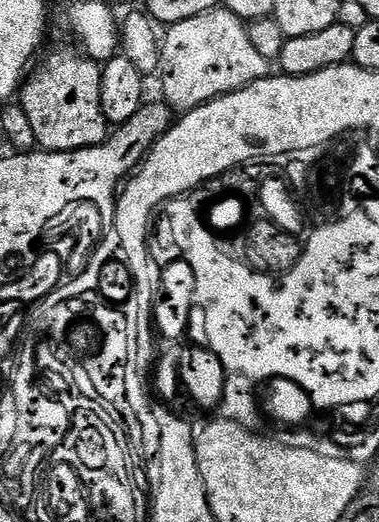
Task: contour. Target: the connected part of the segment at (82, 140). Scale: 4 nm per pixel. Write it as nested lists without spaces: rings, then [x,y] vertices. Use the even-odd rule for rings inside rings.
[[[74,48],[47,51],[20,89],[20,103],[24,114],[28,114],[28,122],[32,122],[38,148],[48,152],[95,148],[108,139],[108,125],[100,106],[102,64]]]

